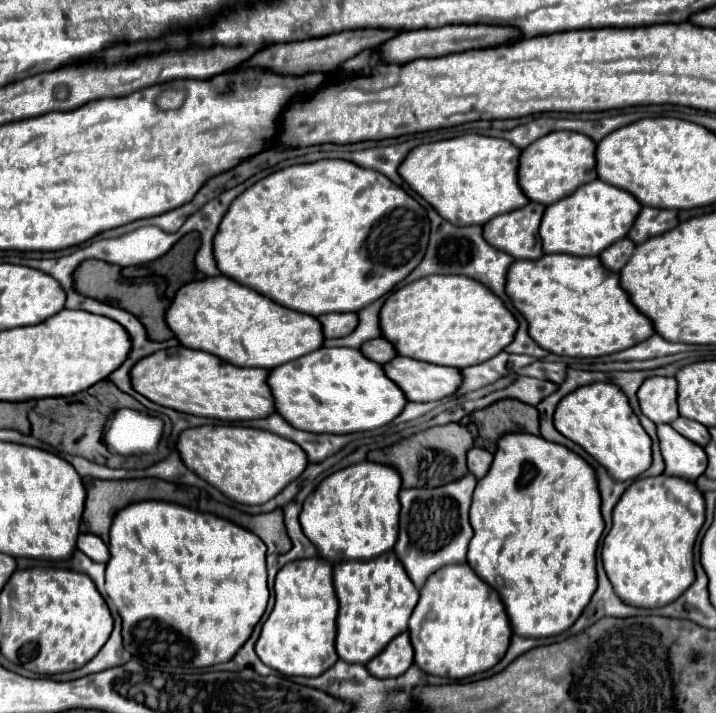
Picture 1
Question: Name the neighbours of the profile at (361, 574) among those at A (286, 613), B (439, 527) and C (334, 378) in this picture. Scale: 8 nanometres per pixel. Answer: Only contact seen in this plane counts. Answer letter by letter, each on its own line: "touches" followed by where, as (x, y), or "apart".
A: touches (337, 611)
B: touches (405, 570)
C: apart

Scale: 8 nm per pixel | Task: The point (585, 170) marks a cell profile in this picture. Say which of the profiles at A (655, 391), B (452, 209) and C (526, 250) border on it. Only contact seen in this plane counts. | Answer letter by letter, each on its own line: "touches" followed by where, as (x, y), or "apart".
A: apart
B: touches (518, 178)
C: touches (538, 202)

